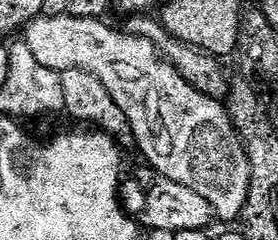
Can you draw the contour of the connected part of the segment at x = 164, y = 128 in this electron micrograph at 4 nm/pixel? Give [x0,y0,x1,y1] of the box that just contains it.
[21,16,250,222]

